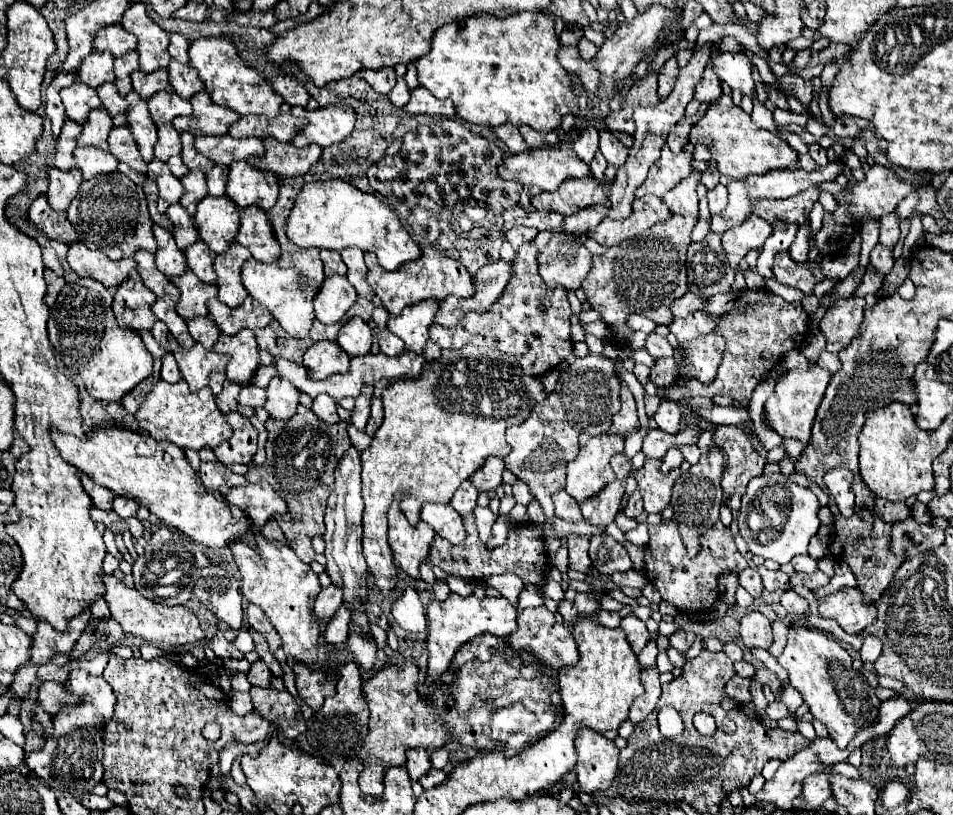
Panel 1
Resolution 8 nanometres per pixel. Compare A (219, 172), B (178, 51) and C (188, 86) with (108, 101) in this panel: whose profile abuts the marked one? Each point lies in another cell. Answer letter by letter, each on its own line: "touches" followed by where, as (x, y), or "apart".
A: apart
B: apart
C: apart

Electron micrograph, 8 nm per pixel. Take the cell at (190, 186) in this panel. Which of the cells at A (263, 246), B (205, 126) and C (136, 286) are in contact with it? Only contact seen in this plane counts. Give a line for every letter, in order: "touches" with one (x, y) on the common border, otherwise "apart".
A: apart
B: apart
C: apart

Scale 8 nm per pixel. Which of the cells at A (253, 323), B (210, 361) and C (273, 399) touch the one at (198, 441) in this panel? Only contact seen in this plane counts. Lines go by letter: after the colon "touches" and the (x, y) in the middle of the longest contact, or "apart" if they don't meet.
A: apart
B: touches (197, 389)
C: apart

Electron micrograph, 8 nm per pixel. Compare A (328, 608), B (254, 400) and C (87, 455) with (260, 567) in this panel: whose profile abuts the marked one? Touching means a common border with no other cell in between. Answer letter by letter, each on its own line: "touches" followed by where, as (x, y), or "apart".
A: touches (312, 608)
B: apart
C: touches (244, 540)

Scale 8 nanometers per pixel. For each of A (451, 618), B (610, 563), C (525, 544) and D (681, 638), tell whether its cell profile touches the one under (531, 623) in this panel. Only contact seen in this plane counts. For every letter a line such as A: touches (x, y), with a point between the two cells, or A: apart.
A: touches (515, 629)
B: apart
C: apart
D: apart

